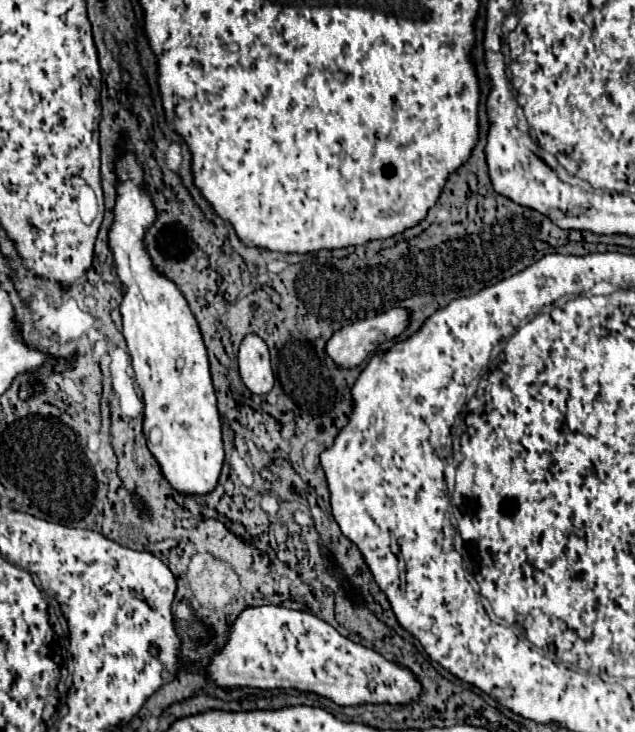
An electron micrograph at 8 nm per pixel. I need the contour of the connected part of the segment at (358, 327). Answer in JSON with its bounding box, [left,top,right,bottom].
[326,308,412,368]

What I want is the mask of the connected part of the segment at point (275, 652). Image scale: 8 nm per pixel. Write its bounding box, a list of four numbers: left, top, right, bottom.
[206,606,422,706]

